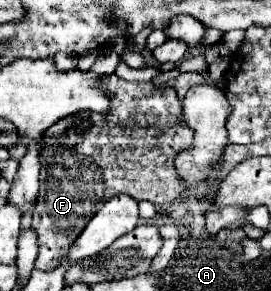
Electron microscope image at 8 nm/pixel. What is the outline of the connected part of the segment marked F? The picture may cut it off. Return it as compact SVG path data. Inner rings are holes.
M116 75L102 79L102 87L114 93L114 107L110 115L70 115L46 131L48 143L42 143L40 151L40 195L32 221L32 229L38 237L38 259L34 265L38 271L52 271L60 267L58 263L62 263L68 255L68 249L78 239L86 223L114 195L128 193L138 201L148 199L160 213L164 213L184 193L182 181L174 169L174 159L176 153L192 145L192 129L180 121L182 107L176 91L166 87L154 91L152 83L130 83Z

